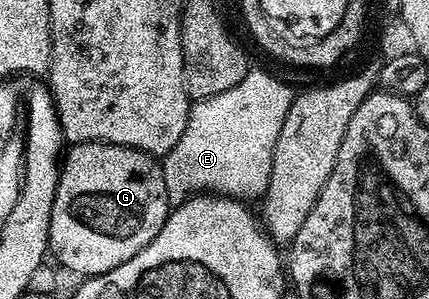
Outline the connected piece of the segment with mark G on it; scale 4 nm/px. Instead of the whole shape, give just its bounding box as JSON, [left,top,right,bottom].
[49,140,165,276]

